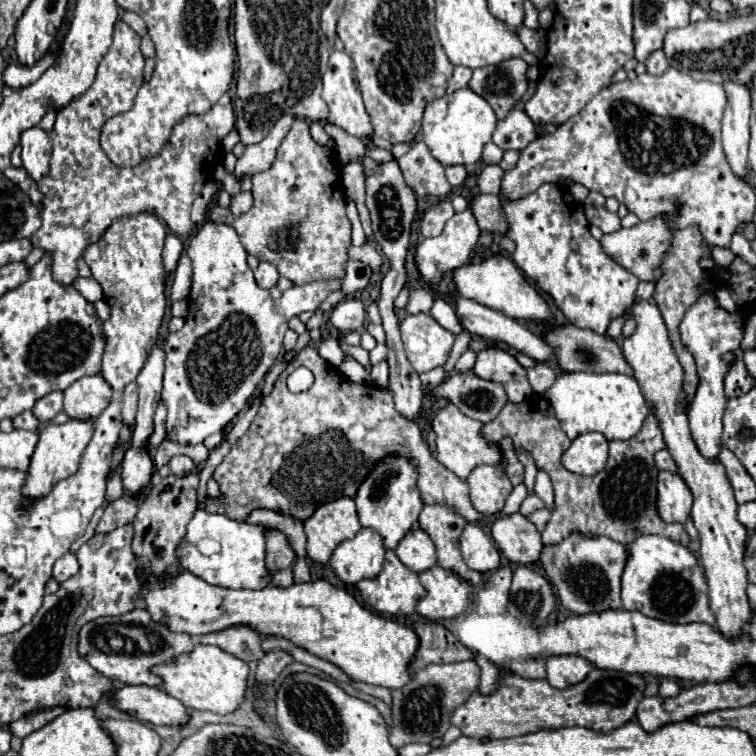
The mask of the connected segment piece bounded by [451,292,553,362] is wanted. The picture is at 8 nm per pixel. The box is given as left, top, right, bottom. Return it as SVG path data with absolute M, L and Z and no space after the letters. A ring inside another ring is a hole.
M451 294L453 302L455 302L455 312L457 312L457 318L461 320L463 328L469 330L471 334L475 336L481 336L485 340L499 340L519 352L525 352L527 356L531 356L535 362L545 362L545 360L551 360L553 358L553 352L549 352L549 348L545 348L545 344L541 344L541 340L537 340L537 334L529 332L521 322L517 322L515 318L509 318L493 308L487 308L475 300L469 300L469 298L463 298L459 294Z

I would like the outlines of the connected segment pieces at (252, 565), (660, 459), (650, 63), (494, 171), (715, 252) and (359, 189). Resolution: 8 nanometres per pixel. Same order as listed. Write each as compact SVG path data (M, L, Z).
M203 508L193 514L187 534L177 546L177 558L191 574L223 588L263 588L271 582L265 568L263 528L231 520L225 514L209 514Z
M659 450L659 452L655 454L655 464L657 464L659 470L677 472L677 466L675 466L675 462L673 462L673 458L671 458L671 454L669 454L667 450Z
M655 50L655 52L651 52L647 56L645 66L647 66L649 74L661 74L661 72L665 72L669 68L669 62L667 62L667 58L665 58L665 54L661 50Z
M485 166L483 172L479 174L479 188L485 194L499 194L501 192L501 180L503 180L503 170L499 166Z
M711 246L711 256L721 268L727 268L729 260L733 260L733 252L729 248L721 248L721 246Z
M349 162L343 166L343 186L347 196L357 204L359 218L363 224L363 230L369 238L369 242L375 242L373 230L371 230L371 218L369 210L365 206L365 176L363 176L363 164L361 162Z

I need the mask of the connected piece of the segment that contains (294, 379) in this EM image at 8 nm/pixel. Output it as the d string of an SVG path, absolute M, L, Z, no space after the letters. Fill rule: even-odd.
M299 366L297 370L293 370L287 378L287 386L291 392L303 392L313 384L313 372L305 366Z

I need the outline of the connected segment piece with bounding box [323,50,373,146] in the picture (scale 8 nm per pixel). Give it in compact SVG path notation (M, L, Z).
M333 52L331 58L329 58L329 68L323 76L323 100L327 102L329 106L329 122L343 128L347 134L351 136L357 136L365 146L369 146L373 140L373 124L371 124L371 116L367 114L365 110L365 104L363 104L363 98L361 98L361 92L357 88L357 82L355 82L355 64L351 60L349 54L345 52Z

